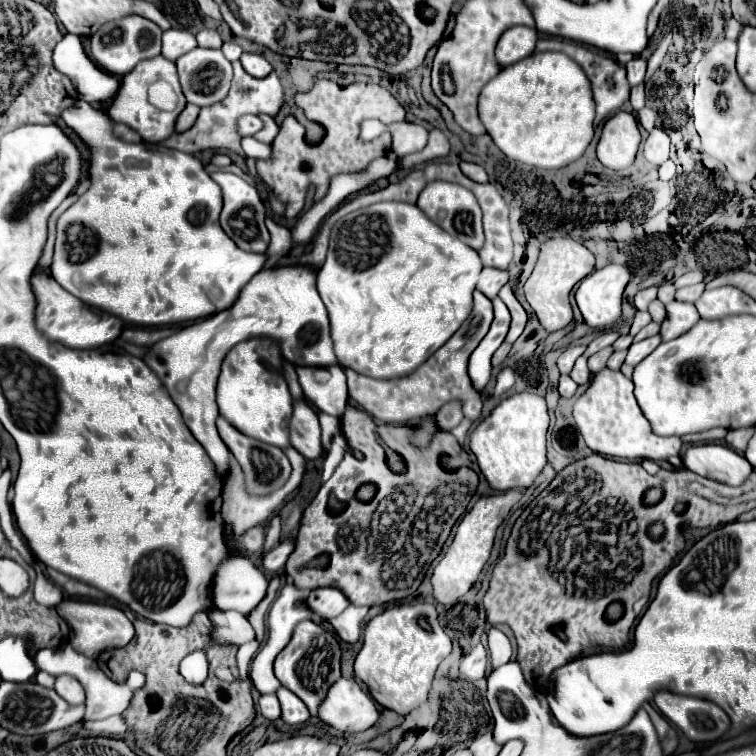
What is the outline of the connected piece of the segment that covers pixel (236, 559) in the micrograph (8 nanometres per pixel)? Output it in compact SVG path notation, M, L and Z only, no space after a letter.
M228 550L212 580L212 604L218 610L238 610L248 616L264 598L266 574L246 556Z

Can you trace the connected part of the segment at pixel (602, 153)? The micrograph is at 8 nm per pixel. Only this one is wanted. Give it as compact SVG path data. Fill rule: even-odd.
M618 112L604 124L598 142L598 160L612 170L628 168L634 162L638 144L640 130L636 118L628 112Z

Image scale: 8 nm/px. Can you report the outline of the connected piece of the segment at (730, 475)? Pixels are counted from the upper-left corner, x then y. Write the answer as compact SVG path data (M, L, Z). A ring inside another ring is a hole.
M720 444L690 446L682 460L688 470L728 486L740 486L754 470L742 454Z

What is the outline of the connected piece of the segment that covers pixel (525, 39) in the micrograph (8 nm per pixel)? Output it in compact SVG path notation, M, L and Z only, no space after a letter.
M514 26L510 30L506 30L496 46L496 60L498 64L510 66L526 56L530 56L534 52L538 40L538 32L534 28L528 26Z

